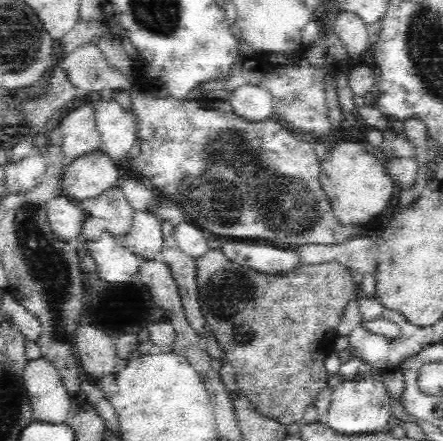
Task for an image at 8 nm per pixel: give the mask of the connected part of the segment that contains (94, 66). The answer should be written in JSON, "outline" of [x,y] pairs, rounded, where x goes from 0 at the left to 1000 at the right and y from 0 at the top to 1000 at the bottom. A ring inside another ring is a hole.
{"outline":[[[181,102],[167,116],[158,116],[153,125],[144,125],[144,138],[135,143],[135,152],[149,161],[149,170],[158,175],[158,184],[181,202],[181,211],[203,211],[203,206],[221,206],[221,211],[244,211],[253,202],[298,202],[298,175],[271,170],[266,161],[253,161],[239,147],[239,129],[221,116],[217,102]]]}

